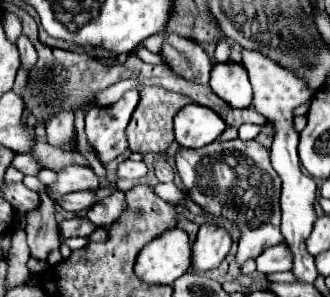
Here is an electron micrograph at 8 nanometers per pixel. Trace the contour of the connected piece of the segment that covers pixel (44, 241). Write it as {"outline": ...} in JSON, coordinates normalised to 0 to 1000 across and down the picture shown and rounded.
{"outline":[[[121,646],[121,694],[109,707],[79,714],[79,788],[97,862],[115,875],[139,875],[158,835],[182,828],[182,781],[164,741],[164,673],[145,646]]]}

